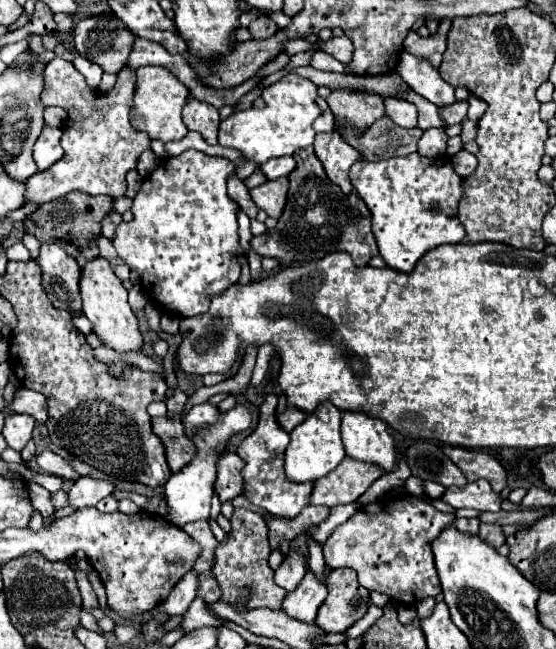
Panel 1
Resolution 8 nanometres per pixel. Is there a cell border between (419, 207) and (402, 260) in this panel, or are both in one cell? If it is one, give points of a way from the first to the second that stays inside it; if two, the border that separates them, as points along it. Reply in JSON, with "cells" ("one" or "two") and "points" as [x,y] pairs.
{"cells":"one","points":[[395,222],[397,258]]}

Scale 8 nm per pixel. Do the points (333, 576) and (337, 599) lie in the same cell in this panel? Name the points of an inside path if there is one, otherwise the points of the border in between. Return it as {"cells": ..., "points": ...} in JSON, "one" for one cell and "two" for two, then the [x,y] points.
{"cells":"one","points":[[340,598]]}

